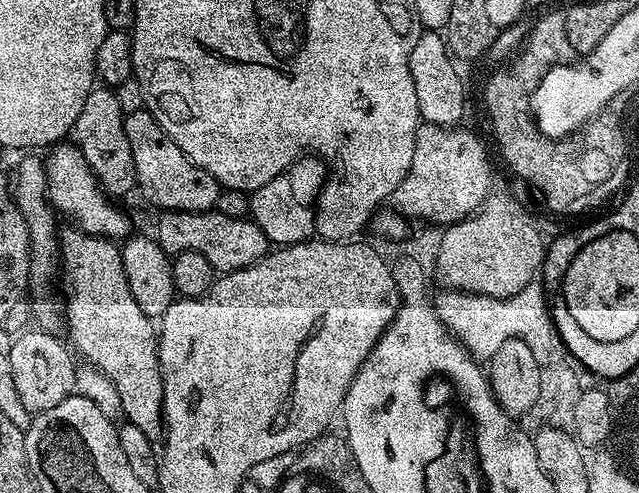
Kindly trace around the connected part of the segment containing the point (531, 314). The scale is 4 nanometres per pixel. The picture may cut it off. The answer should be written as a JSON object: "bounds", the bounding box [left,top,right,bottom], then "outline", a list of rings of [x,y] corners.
{"bounds":[432,284,557,365],"outline":[[[540,284],[523,287],[523,291],[510,297],[488,297],[482,293],[463,293],[451,288],[446,288],[444,292],[432,298],[432,307],[446,330],[456,337],[462,347],[472,357],[477,358],[478,362],[488,362],[489,357],[495,355],[499,347],[503,347],[503,343],[518,337],[527,343],[527,347],[531,347],[531,355],[535,355],[540,365],[547,364],[557,329],[553,325],[547,294]]]}

